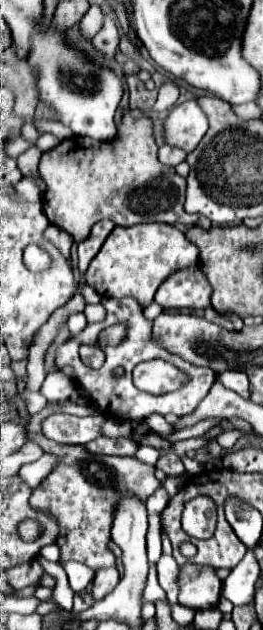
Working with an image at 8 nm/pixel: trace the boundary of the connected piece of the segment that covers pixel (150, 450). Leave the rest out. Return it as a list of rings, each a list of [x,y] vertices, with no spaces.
[[[140,445],[136,457],[142,459],[144,463],[148,463],[148,465],[156,465],[156,461],[162,457],[162,451],[154,449],[154,447],[148,447],[148,445]]]

